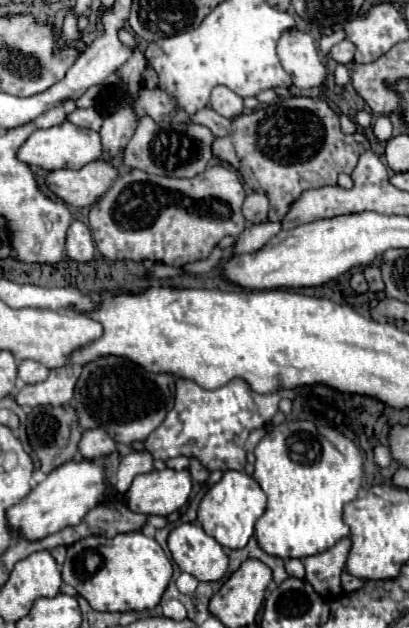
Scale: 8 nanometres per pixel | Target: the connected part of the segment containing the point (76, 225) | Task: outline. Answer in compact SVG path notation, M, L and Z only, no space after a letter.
M72 221L66 239L66 255L74 261L90 261L94 257L94 243L90 229L82 221Z

